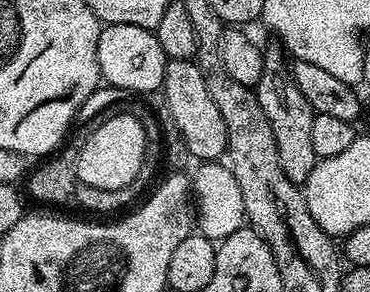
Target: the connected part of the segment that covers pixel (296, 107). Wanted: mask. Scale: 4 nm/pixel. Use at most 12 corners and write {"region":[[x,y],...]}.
{"region":[[281,46],[263,50],[256,94],[284,177],[304,185],[319,161],[312,105]]}

